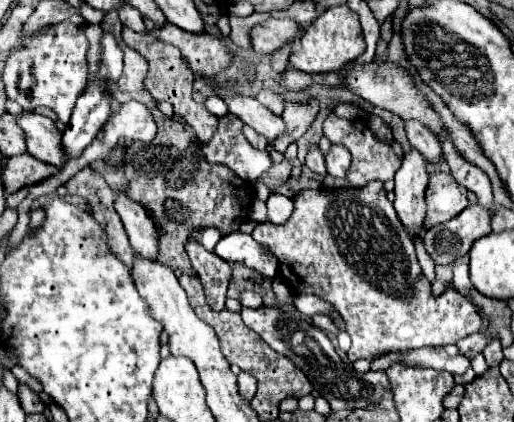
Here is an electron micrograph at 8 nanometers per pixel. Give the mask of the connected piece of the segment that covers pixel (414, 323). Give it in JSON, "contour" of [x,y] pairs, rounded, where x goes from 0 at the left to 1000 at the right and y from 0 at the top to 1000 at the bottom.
{"contour":[[[720,431],[716,441],[704,445],[646,445],[646,450],[584,450],[572,460],[572,502],[560,517],[560,526],[537,536],[537,531],[502,531],[490,545],[490,564],[514,583],[525,588],[525,597],[537,607],[541,626],[545,626],[545,659],[560,673],[560,682],[568,687],[568,697],[611,697],[623,701],[630,711],[638,711],[669,754],[673,763],[673,787],[685,801],[685,825],[677,829],[677,848],[689,858],[696,848],[724,848],[735,839],[751,839],[751,834],[790,834],[790,829],[809,829],[809,825],[825,825],[825,820],[864,820],[864,815],[887,815],[891,806],[922,791],[926,782],[934,782],[938,773],[938,754],[934,744],[926,744],[926,730],[918,725],[918,716],[911,716],[899,697],[891,697],[887,687],[872,687],[868,697],[860,697],[856,706],[840,706],[837,697],[837,668],[829,664],[829,654],[817,640],[809,597],[805,597],[805,573],[798,569],[794,550],[786,545],[782,526],[770,512],[770,498],[763,488],[763,479],[751,469],[751,450],[743,441],[743,431]]]}

